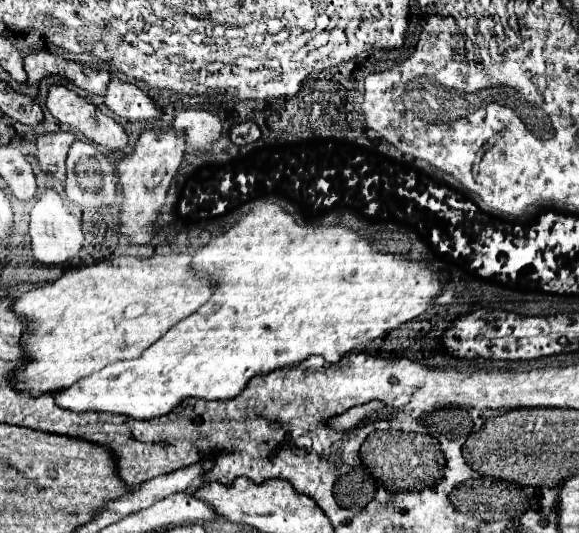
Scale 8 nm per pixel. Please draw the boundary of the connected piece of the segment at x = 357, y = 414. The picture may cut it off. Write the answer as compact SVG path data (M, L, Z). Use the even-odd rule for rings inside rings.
M370 401L370 403L362 405L362 407L352 407L346 413L342 413L338 417L332 417L328 421L328 427L338 431L338 433L340 431L350 431L350 429L358 427L366 417L370 417L374 413L382 413L382 403L380 401Z

